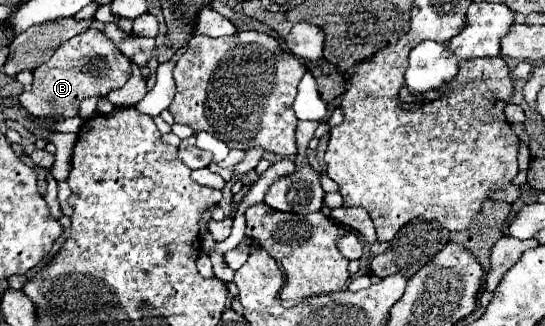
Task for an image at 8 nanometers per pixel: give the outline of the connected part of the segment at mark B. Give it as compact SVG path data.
M88 29L56 49L56 53L34 71L32 91L20 95L20 103L32 115L52 115L60 119L76 117L78 103L86 97L104 97L130 79L130 59L98 29Z

